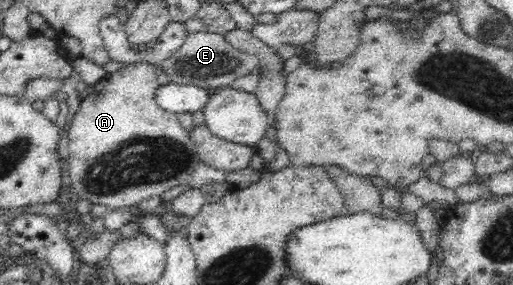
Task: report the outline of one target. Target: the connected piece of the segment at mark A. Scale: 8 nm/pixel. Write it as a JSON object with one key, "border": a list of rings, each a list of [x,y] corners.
{"border":[[[135,63],[126,65],[114,73],[107,74],[98,84],[93,85],[93,92],[80,102],[79,108],[73,116],[68,130],[69,155],[65,165],[66,174],[71,176],[71,188],[75,190],[75,194],[88,200],[91,204],[105,204],[108,211],[123,208],[124,206],[133,206],[134,204],[139,204],[142,200],[147,200],[155,196],[159,197],[163,192],[167,192],[175,188],[175,186],[188,183],[195,170],[197,170],[200,158],[194,147],[193,139],[190,137],[190,132],[187,132],[179,123],[175,116],[176,113],[163,110],[156,103],[155,95],[159,88],[157,72],[158,68],[152,64]]]}

